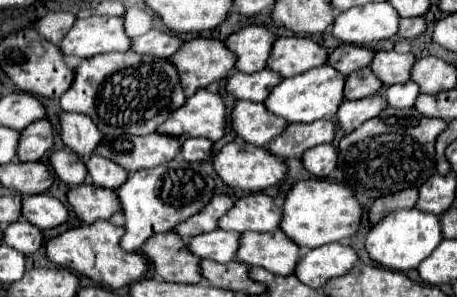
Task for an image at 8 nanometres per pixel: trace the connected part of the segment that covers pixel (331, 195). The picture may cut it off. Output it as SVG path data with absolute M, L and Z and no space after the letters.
M315 178L293 184L285 196L281 212L283 218L279 226L285 232L285 236L291 238L299 248L309 248L309 250L351 238L357 232L361 220L361 204L347 186Z

